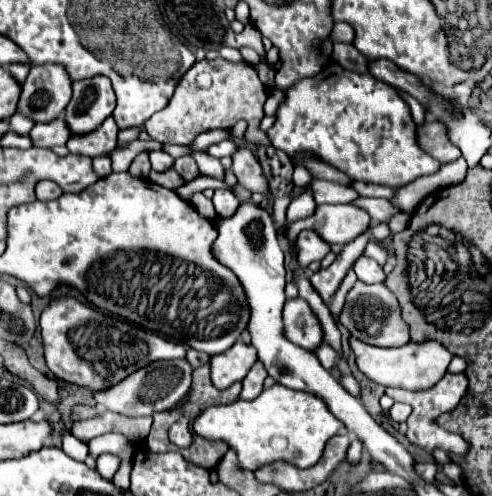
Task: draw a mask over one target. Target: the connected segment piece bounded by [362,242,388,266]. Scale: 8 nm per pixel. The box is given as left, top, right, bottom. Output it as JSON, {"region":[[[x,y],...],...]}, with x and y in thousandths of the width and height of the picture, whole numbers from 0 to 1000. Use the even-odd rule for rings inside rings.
{"region":[[[748,488],[744,504],[740,504],[736,512],[740,512],[740,516],[748,516],[748,520],[760,520],[772,536],[780,536],[780,532],[785,532],[785,520],[789,520],[789,516],[785,516],[785,508],[780,508],[768,492],[760,492],[760,488]]]}

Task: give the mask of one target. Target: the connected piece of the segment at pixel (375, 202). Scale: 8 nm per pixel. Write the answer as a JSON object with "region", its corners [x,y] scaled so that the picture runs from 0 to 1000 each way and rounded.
{"region":[[[732,399],[720,411],[732,415],[732,419],[740,419],[744,427],[752,427],[756,448],[793,448],[793,440],[801,431],[817,427],[793,403],[780,403],[780,399]]]}

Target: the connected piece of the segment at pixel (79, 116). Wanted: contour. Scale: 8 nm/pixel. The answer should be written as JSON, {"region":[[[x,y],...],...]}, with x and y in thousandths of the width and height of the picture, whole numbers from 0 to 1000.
{"region":[[[191,153],[150,165],[150,194],[134,218],[134,250],[146,270],[187,266],[207,242],[215,242],[236,218],[236,190],[224,157]]]}

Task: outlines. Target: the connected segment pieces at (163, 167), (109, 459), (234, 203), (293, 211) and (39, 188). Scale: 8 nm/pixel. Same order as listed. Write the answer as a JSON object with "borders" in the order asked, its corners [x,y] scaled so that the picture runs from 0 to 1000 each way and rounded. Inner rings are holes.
{"borders":[[[[305,306],[305,327],[309,327],[309,339],[321,343],[321,347],[337,347],[350,339],[354,331],[354,319],[337,306]]],[[[203,915],[203,919],[199,919],[199,952],[203,952],[207,960],[228,964],[228,960],[236,956],[240,940],[244,940],[240,919],[230,915]]],[[[439,383],[431,407],[435,407],[443,435],[472,435],[472,427],[480,427],[480,419],[488,411],[484,399],[476,395],[476,387],[467,387],[467,383]]],[[[618,383],[610,395],[602,395],[585,423],[581,423],[581,440],[585,448],[602,448],[602,444],[614,444],[614,440],[626,440],[634,435],[642,423],[642,407],[638,407],[638,395],[630,383]]],[[[81,363],[73,371],[73,395],[77,403],[106,403],[106,399],[126,395],[126,379],[106,363]]]]}

